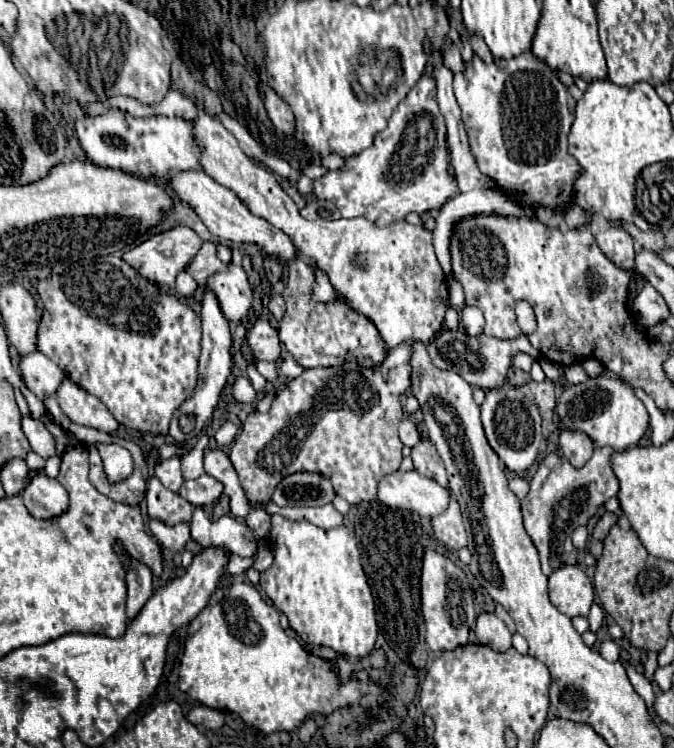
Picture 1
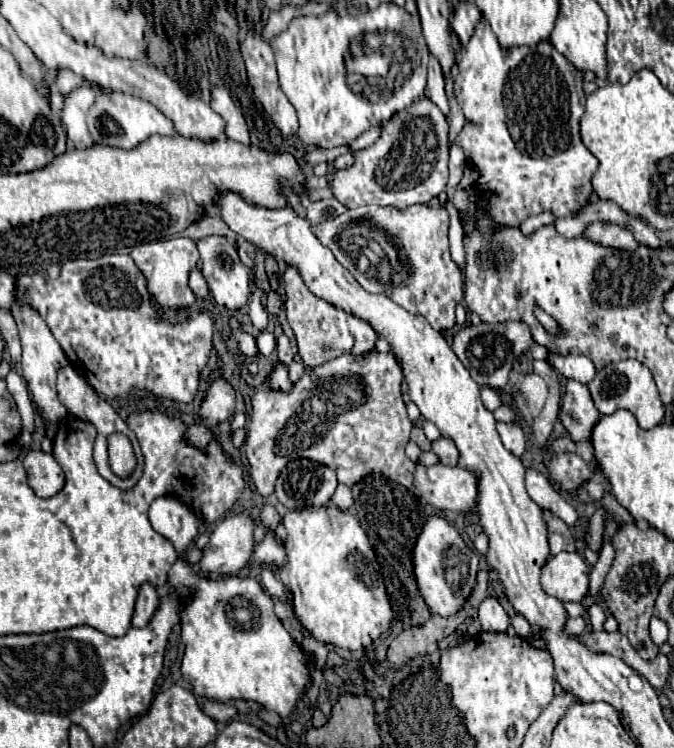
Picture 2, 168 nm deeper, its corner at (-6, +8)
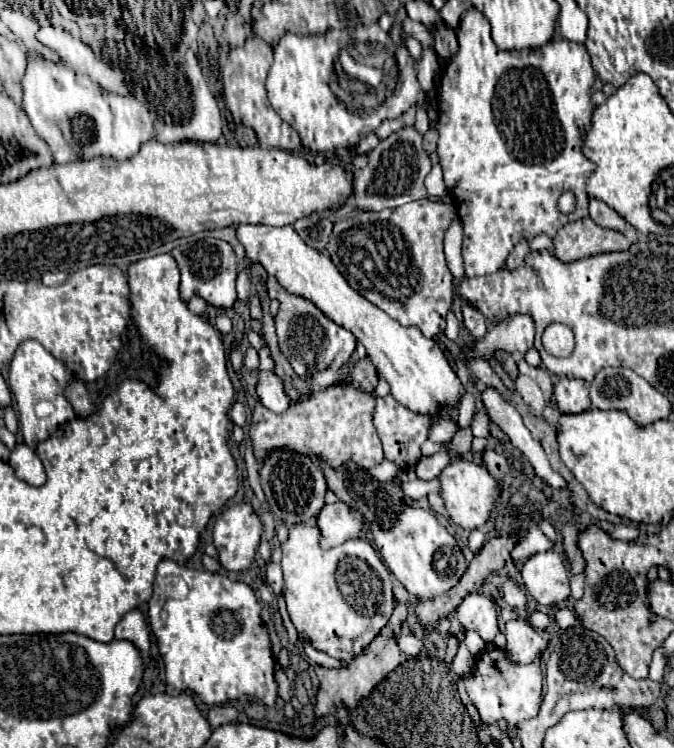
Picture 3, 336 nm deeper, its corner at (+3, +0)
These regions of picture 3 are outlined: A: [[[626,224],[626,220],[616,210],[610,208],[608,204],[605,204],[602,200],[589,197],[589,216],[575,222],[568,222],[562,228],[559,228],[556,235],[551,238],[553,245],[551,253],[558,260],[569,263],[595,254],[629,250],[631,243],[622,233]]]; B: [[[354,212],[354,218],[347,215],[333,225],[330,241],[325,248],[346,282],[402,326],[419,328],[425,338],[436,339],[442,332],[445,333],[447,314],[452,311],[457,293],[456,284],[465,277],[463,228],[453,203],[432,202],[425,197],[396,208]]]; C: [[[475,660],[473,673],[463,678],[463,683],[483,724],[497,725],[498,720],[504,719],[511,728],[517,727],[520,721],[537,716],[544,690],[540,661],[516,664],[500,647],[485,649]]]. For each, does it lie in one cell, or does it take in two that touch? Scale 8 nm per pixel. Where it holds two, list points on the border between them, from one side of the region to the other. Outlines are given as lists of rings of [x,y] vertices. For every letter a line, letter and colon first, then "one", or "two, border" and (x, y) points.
A: two, border (588, 216), (603, 227), (616, 229), (621, 232)
B: two, border (457, 217), (449, 225), (442, 241), (446, 264), (456, 283)
C: one

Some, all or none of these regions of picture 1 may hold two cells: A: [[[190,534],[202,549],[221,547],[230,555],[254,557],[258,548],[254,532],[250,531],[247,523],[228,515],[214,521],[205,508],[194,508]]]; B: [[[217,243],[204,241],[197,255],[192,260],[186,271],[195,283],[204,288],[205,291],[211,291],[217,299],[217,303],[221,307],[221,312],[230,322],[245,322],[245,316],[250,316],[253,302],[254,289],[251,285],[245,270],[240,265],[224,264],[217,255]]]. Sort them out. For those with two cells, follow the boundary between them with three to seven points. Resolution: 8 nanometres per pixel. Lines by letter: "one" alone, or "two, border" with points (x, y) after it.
A: one
B: one

